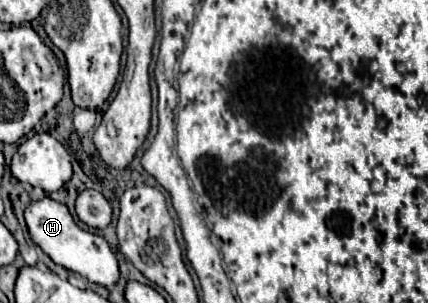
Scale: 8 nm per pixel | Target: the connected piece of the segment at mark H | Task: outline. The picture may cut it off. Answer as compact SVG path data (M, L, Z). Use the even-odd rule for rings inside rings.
M45 196L41 200L35 200L25 208L25 222L27 222L27 228L29 228L31 240L37 246L41 246L43 252L49 254L55 264L61 264L67 270L73 270L73 272L81 274L83 278L87 278L95 284L113 286L119 280L117 258L115 258L113 250L109 248L109 244L105 242L105 238L79 228L65 204L55 202L49 196Z

